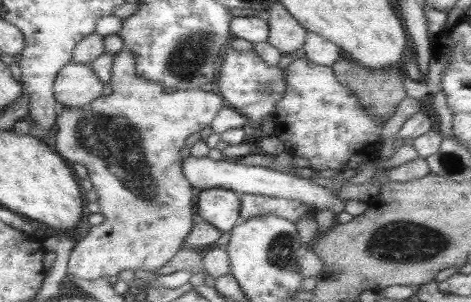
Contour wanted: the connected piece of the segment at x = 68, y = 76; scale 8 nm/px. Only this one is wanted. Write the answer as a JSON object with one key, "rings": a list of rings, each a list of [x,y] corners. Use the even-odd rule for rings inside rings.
{"rings":[[[66,64],[56,72],[53,97],[58,107],[83,107],[102,92],[102,81],[84,64]]]}

